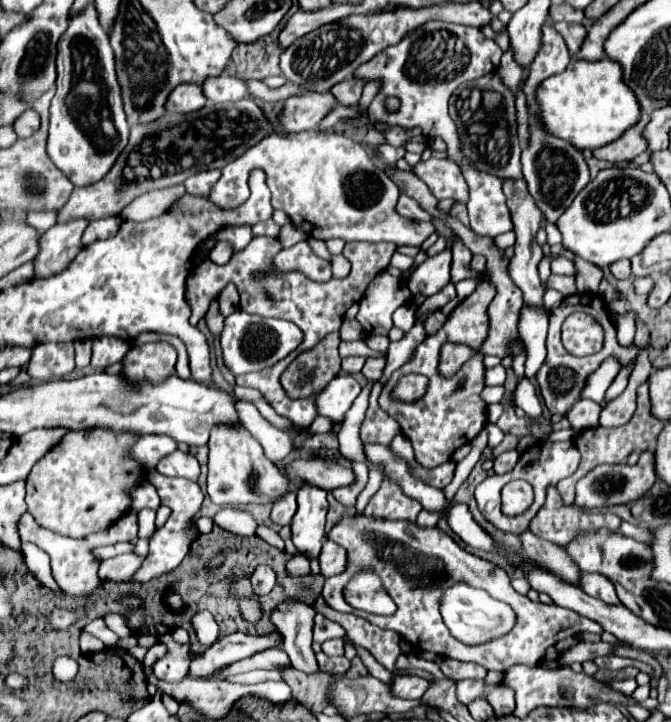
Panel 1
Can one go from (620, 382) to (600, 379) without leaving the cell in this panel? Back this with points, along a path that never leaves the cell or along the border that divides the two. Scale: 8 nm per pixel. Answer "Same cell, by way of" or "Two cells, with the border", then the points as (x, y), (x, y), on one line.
Two cells, with the border (604, 401), (604, 395), (606, 394), (606, 391), (613, 383), (614, 379), (616, 378), (616, 376), (622, 368)

